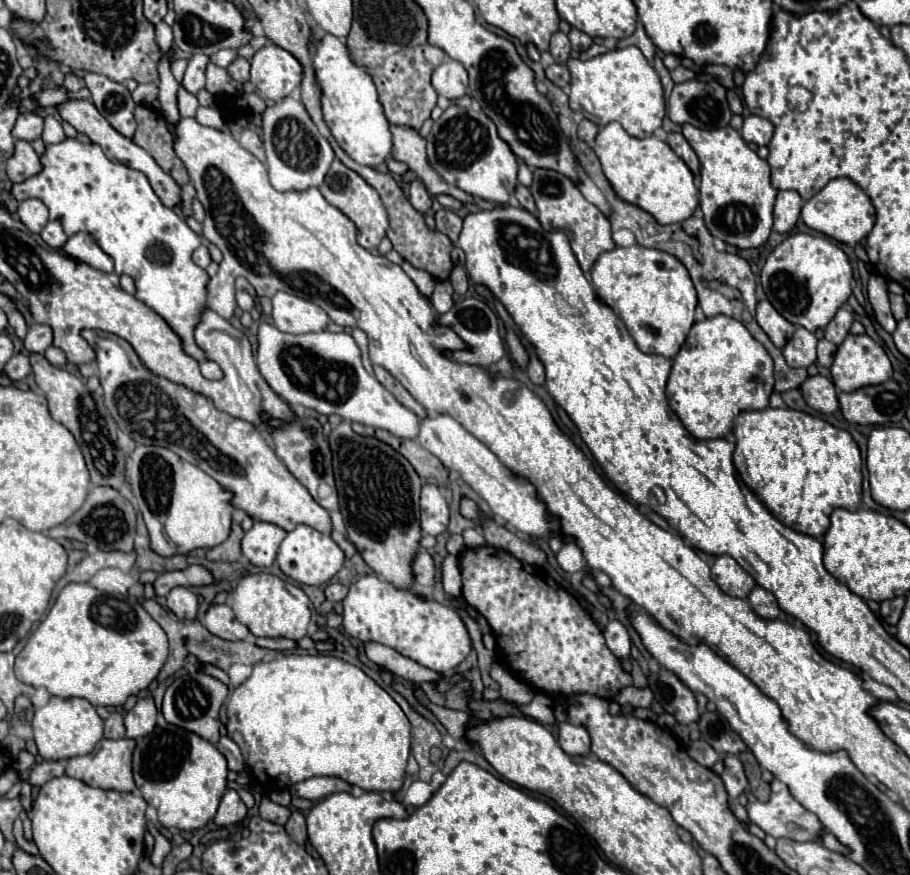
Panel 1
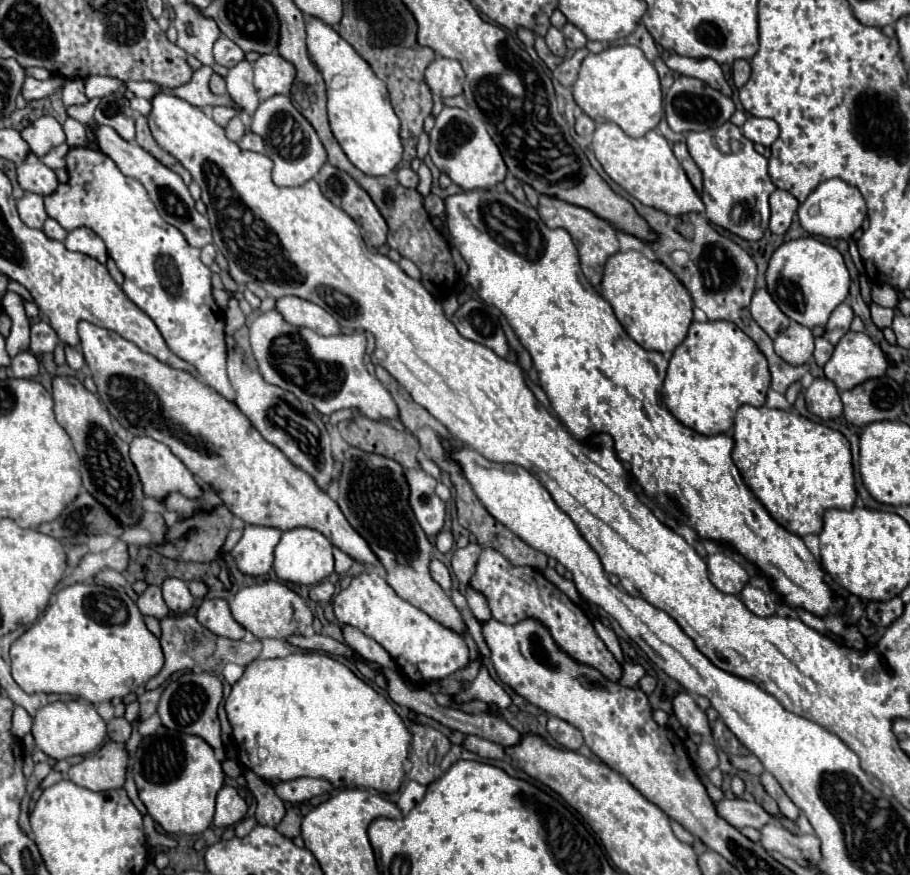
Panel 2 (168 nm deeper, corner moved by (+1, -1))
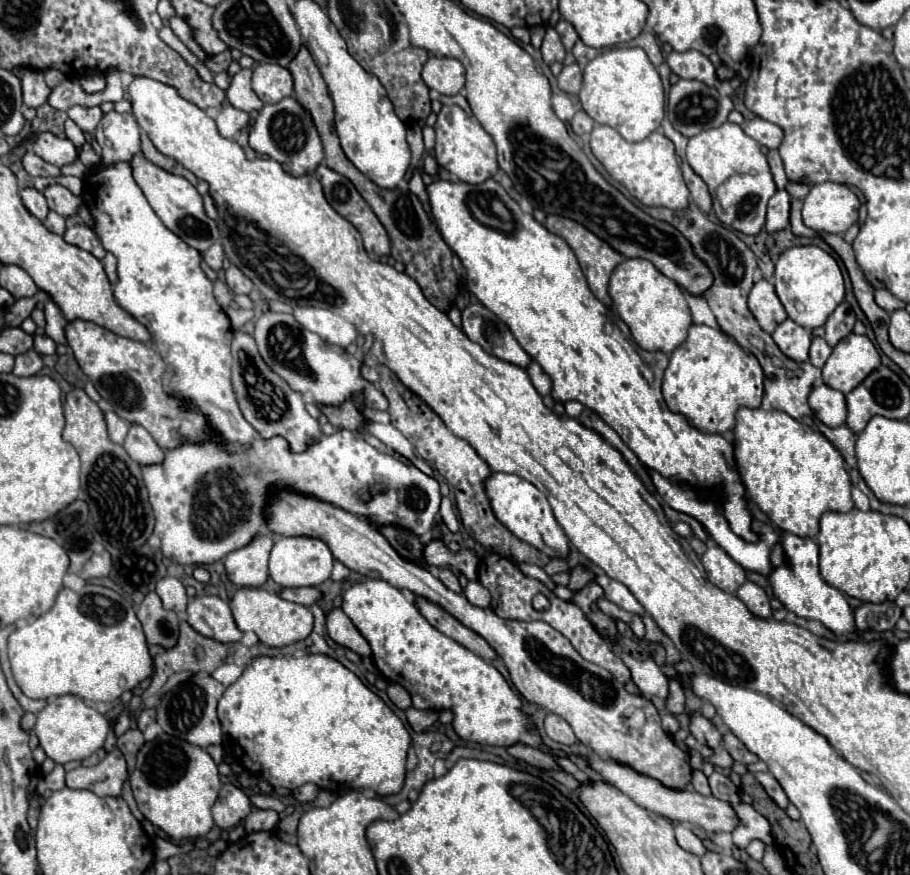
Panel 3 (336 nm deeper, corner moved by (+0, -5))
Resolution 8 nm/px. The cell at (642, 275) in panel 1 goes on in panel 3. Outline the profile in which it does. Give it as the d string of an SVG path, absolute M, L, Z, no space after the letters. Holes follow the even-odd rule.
M626 259L624 263L620 263L620 267L616 267L616 271L612 273L612 279L610 279L610 297L614 301L614 311L630 327L636 343L642 349L672 353L676 347L680 347L680 343L684 343L684 339L688 335L688 327L692 325L692 317L690 317L686 297L680 291L680 287L672 279L662 275L650 261L646 261L646 259Z

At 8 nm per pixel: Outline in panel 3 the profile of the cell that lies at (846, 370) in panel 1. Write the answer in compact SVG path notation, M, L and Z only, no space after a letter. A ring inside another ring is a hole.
M850 333L846 335L834 349L832 349L832 355L828 357L826 365L822 367L822 377L824 377L824 383L832 389L838 389L842 393L850 393L856 385L860 385L876 367L880 367L880 355L874 347L874 343L866 337L866 335L856 335L856 333Z

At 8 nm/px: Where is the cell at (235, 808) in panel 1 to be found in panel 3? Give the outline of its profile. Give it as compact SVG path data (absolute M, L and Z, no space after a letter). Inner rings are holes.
M226 783L222 785L218 799L212 807L212 817L218 827L230 829L242 823L250 811L252 811L252 803L243 789L232 783Z

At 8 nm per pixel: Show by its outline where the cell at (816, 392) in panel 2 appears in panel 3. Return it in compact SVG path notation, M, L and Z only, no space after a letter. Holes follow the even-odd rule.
M818 385L810 393L810 409L828 427L840 427L846 423L844 395L828 385Z

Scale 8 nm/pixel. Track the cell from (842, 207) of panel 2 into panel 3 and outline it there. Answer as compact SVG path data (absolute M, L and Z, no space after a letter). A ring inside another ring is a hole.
M824 181L806 195L802 221L814 231L846 233L858 221L858 209L860 199L850 187Z

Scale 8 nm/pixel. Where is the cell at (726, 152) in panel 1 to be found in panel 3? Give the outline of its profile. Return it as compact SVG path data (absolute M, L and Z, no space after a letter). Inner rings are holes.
M726 121L720 127L692 137L686 147L686 161L708 185L714 201L714 213L722 223L732 225L736 231L746 235L760 233L766 219L766 203L776 193L776 185L766 155L760 145L742 131L740 125Z

